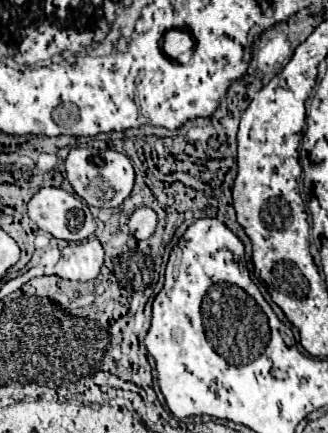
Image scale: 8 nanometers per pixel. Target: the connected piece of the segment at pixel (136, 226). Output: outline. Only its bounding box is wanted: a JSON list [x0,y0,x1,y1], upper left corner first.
[130,208,156,240]

